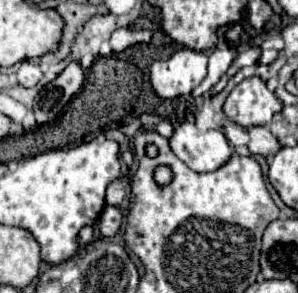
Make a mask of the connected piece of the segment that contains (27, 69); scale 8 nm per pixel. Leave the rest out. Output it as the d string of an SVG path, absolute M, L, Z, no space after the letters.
M31 60L21 62L21 66L17 70L17 80L19 80L21 86L33 88L41 78L43 78L43 72L41 72L41 68L35 62L31 62Z

